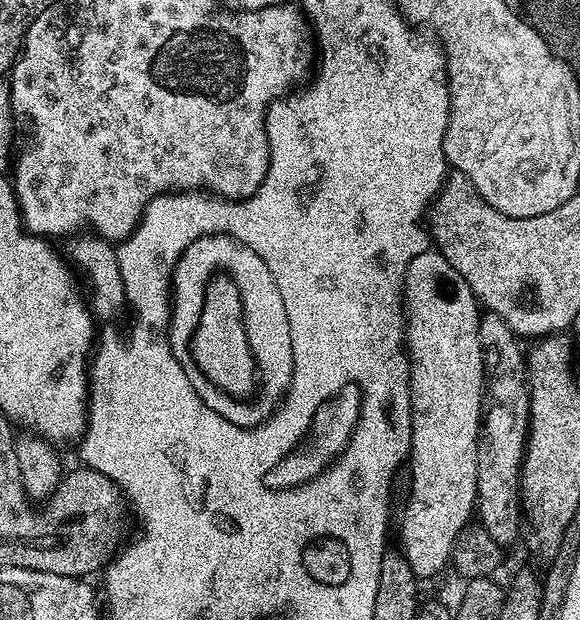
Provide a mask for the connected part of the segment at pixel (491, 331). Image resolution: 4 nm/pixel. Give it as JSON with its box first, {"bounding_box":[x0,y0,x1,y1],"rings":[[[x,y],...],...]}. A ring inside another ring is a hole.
{"bounding_box":[476,312,530,548],"rings":[[[487,312],[480,317],[479,343],[483,354],[485,411],[478,438],[476,515],[490,538],[501,548],[508,548],[523,530],[519,473],[530,427],[530,379],[518,335],[496,314]]]}

